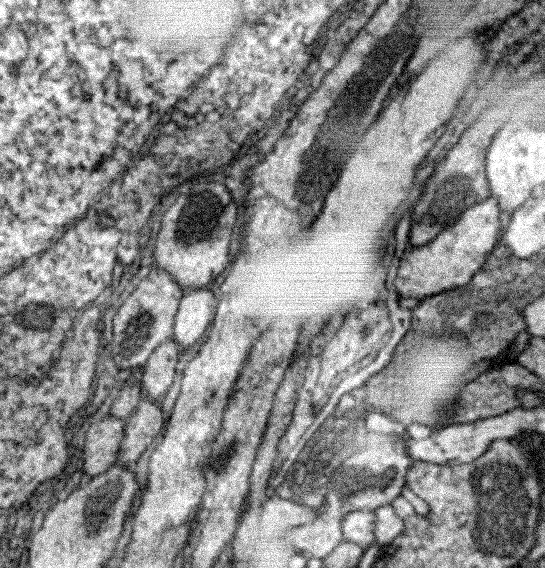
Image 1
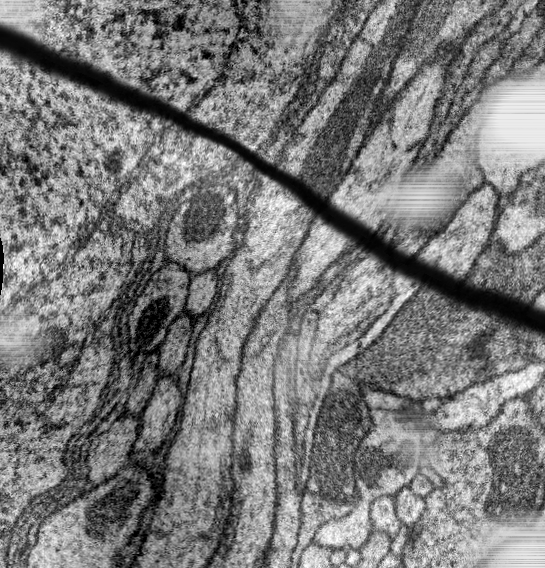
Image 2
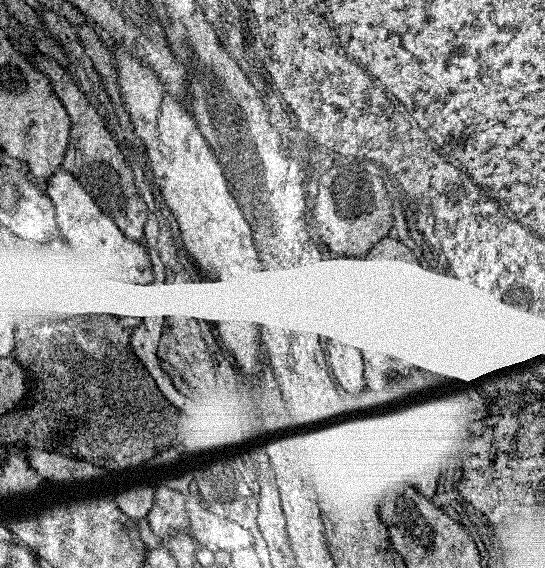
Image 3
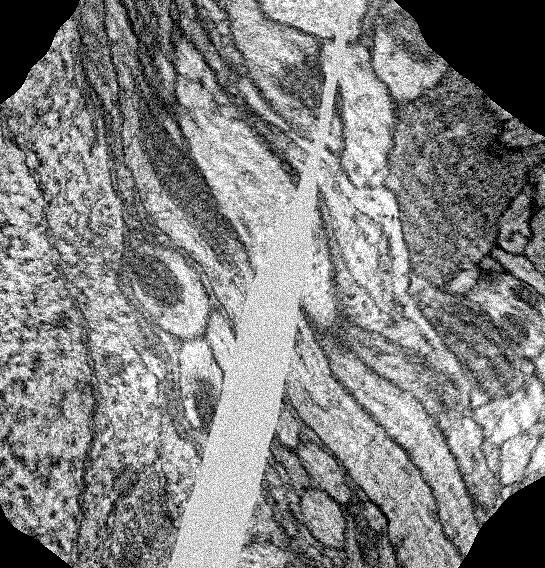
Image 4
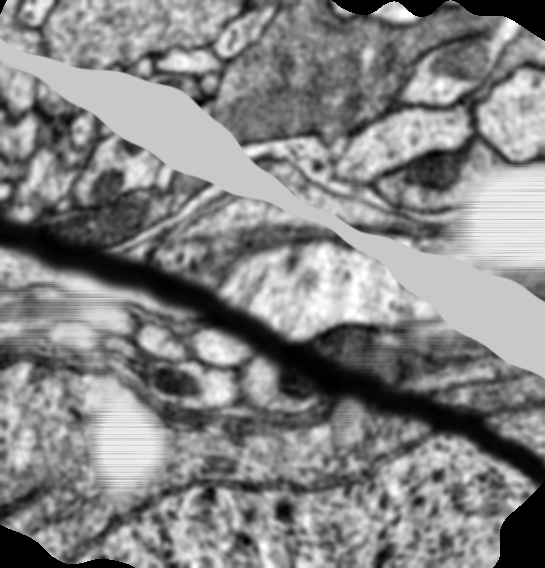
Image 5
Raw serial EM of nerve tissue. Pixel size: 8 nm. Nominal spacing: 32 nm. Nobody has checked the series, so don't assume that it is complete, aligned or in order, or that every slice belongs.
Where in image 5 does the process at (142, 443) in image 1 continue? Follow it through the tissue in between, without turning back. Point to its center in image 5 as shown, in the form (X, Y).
(119, 320)

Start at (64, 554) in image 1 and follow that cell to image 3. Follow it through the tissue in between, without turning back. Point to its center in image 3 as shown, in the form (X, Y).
(441, 555)

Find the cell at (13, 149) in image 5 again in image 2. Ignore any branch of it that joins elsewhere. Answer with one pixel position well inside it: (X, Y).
(388, 562)

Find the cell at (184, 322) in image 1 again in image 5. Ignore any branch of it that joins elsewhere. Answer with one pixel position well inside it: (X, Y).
(229, 345)

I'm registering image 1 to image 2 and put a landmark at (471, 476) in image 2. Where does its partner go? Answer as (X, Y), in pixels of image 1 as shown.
(456, 506)

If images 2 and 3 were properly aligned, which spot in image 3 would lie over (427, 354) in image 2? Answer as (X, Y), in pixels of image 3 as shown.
(124, 422)

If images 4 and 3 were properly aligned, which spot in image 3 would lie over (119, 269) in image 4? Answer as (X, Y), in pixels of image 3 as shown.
(363, 157)

